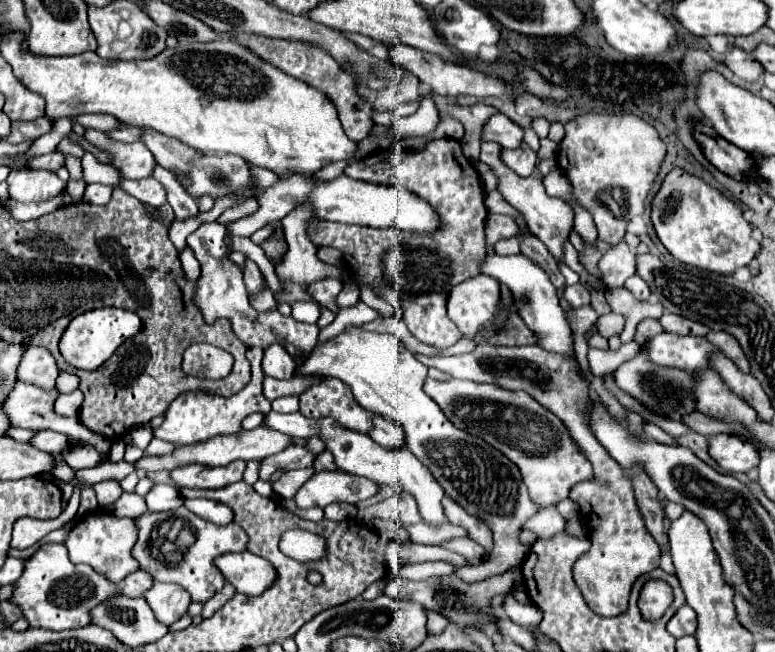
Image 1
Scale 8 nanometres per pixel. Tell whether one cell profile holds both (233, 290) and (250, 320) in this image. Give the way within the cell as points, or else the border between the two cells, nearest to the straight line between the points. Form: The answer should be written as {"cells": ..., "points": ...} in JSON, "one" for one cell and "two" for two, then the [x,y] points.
{"cells":"one","points":[[241,306]]}

